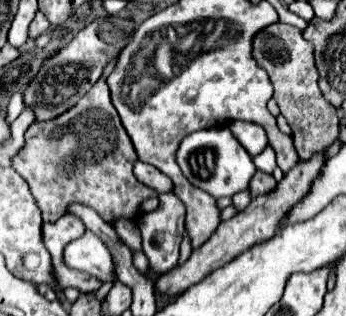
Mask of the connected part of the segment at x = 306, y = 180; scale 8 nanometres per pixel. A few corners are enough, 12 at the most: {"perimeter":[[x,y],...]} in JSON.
{"perimeter":[[327,153],[301,161],[155,289],[175,297],[279,231]]}

